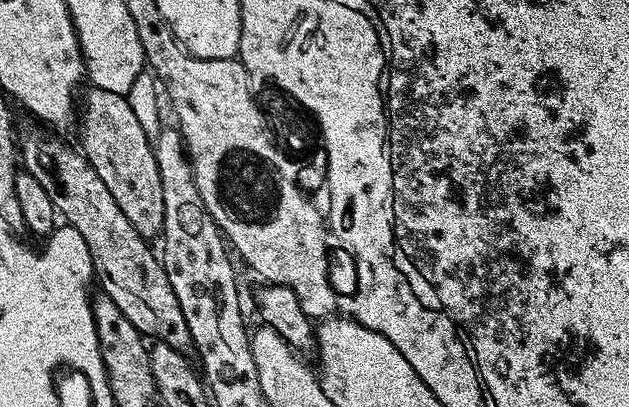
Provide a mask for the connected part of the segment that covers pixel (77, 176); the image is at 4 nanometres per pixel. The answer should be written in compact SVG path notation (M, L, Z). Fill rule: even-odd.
M27 121L16 126L23 169L42 184L56 207L57 215L67 225L74 227L82 240L86 240L86 248L90 248L92 257L92 269L102 294L121 309L122 315L145 339L154 338L157 343L164 343L182 354L195 355L196 345L192 343L186 316L182 316L182 304L178 304L178 296L174 296L174 288L170 288L163 261L157 251L155 254L148 247L151 246L149 239L143 238L134 224L126 220L122 208L118 208L114 196L110 196L110 188L102 184L102 176L94 172L92 165L75 145L67 146L60 139L63 137L49 132L41 123Z

